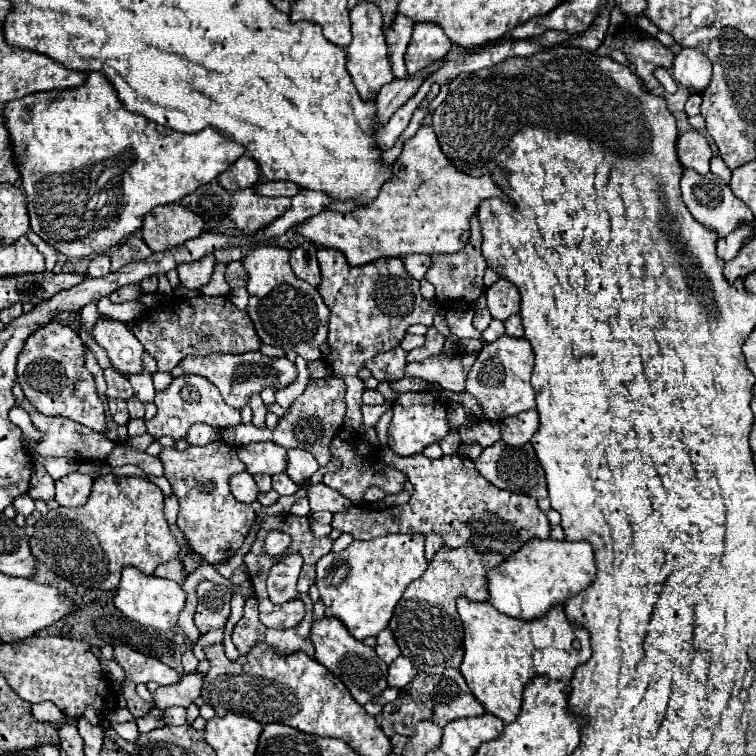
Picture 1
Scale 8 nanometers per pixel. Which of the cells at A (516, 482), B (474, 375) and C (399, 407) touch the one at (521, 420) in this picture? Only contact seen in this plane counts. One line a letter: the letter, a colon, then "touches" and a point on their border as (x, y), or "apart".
A: touches (513, 445)
B: touches (516, 414)
C: apart

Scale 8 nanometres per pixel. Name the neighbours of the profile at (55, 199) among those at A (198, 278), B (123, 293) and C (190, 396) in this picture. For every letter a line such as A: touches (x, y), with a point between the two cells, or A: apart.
A: apart
B: apart
C: apart

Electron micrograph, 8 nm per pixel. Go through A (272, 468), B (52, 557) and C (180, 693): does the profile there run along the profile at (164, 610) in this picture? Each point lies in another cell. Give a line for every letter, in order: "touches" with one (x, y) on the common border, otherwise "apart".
A: apart
B: touches (134, 567)
C: apart

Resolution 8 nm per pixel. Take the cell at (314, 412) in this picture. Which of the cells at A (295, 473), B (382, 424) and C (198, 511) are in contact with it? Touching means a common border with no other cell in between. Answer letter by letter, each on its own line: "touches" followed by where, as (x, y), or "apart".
A: touches (306, 451)
B: apart
C: touches (227, 443)

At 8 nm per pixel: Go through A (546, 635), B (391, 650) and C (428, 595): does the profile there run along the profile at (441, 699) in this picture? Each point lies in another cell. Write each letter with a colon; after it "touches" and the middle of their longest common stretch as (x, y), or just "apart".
A: touches (470, 690)
B: apart
C: touches (438, 672)

